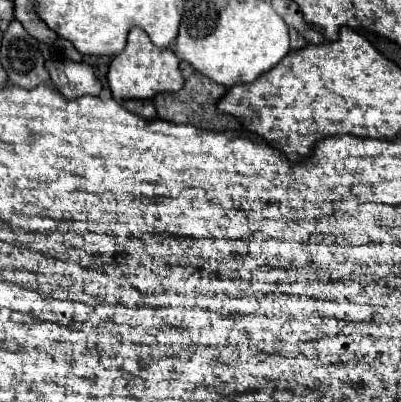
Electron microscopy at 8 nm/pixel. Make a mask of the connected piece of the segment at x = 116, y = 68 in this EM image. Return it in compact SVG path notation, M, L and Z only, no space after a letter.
M133 28L127 38L127 46L121 54L117 54L111 60L109 66L109 88L113 92L115 100L127 100L127 98L153 98L161 92L177 92L183 86L183 76L179 70L179 58L171 48L157 48L145 30Z

